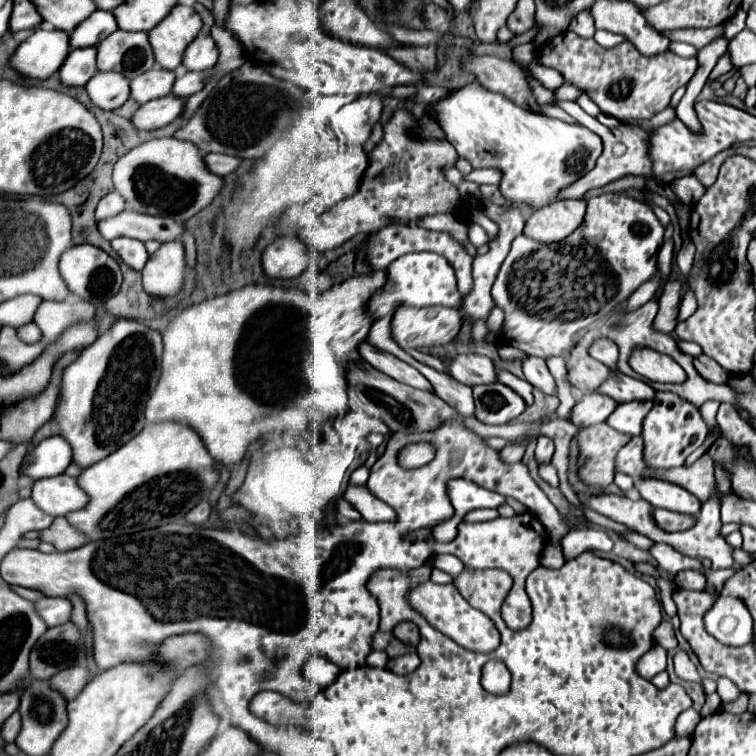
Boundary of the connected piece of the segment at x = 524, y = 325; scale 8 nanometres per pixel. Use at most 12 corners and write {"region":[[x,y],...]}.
{"region":[[628,194],[588,200],[556,244],[516,236],[492,286],[528,356],[624,306],[664,226]]}

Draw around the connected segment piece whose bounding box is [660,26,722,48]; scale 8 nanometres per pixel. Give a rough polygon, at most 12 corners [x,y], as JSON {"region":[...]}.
{"region":[[680,28],[660,34],[676,42],[688,42],[702,48],[722,32],[716,28]]}

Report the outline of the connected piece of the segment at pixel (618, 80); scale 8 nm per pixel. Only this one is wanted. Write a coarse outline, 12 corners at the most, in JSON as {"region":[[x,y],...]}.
{"region":[[566,30],[538,62],[618,120],[652,118],[698,68]]}

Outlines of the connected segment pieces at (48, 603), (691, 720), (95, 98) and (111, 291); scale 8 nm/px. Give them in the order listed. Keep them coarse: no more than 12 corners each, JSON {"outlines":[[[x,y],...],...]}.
{"outlines":[[[42,598],[36,612],[48,626],[70,622],[68,598]],[[684,710],[674,726],[676,736],[690,736],[700,718]],[[98,72],[86,84],[90,100],[116,110],[130,98],[130,82]],[[72,246],[60,274],[76,298],[104,304],[120,290],[118,262]]]}

